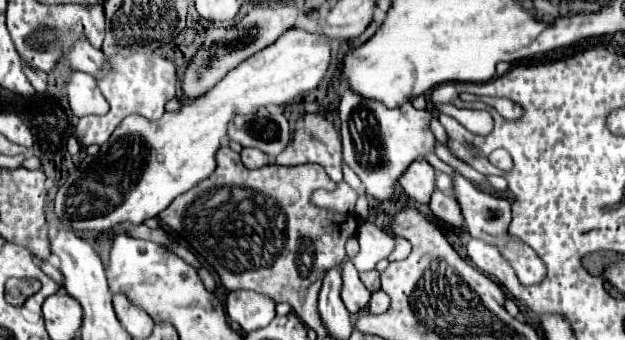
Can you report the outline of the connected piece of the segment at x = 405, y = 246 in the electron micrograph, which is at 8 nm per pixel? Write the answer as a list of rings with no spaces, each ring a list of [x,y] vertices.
[[[396,237],[396,249],[390,253],[390,261],[396,261],[396,259],[406,259],[408,255],[410,255],[410,243],[406,241],[406,239],[402,239],[402,237]]]

